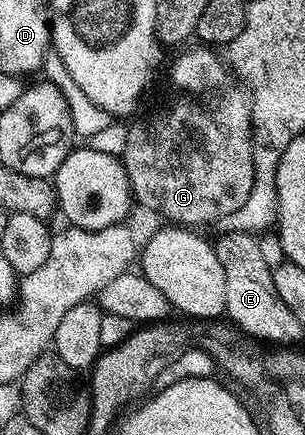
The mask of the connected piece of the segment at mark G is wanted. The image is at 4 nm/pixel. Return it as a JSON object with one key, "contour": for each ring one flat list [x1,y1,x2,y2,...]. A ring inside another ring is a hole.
{"contour":[[200,48,202,50,190,50,187,54,182,54,174,62,174,68,170,72,170,82,174,85,174,90,178,95,174,98,174,103,167,108,163,114,154,114,147,122,129,123,128,126,128,148,124,155,126,164,126,175,130,180,130,190,133,199,146,210,151,210,154,214,159,214,162,218,167,218,167,223,177,224,182,228,202,228,209,222,221,223,232,212,236,212,248,200,248,192,252,192,254,183,254,131,250,124,250,95,240,85,237,78,228,69,225,61,213,54,210,48]]}

